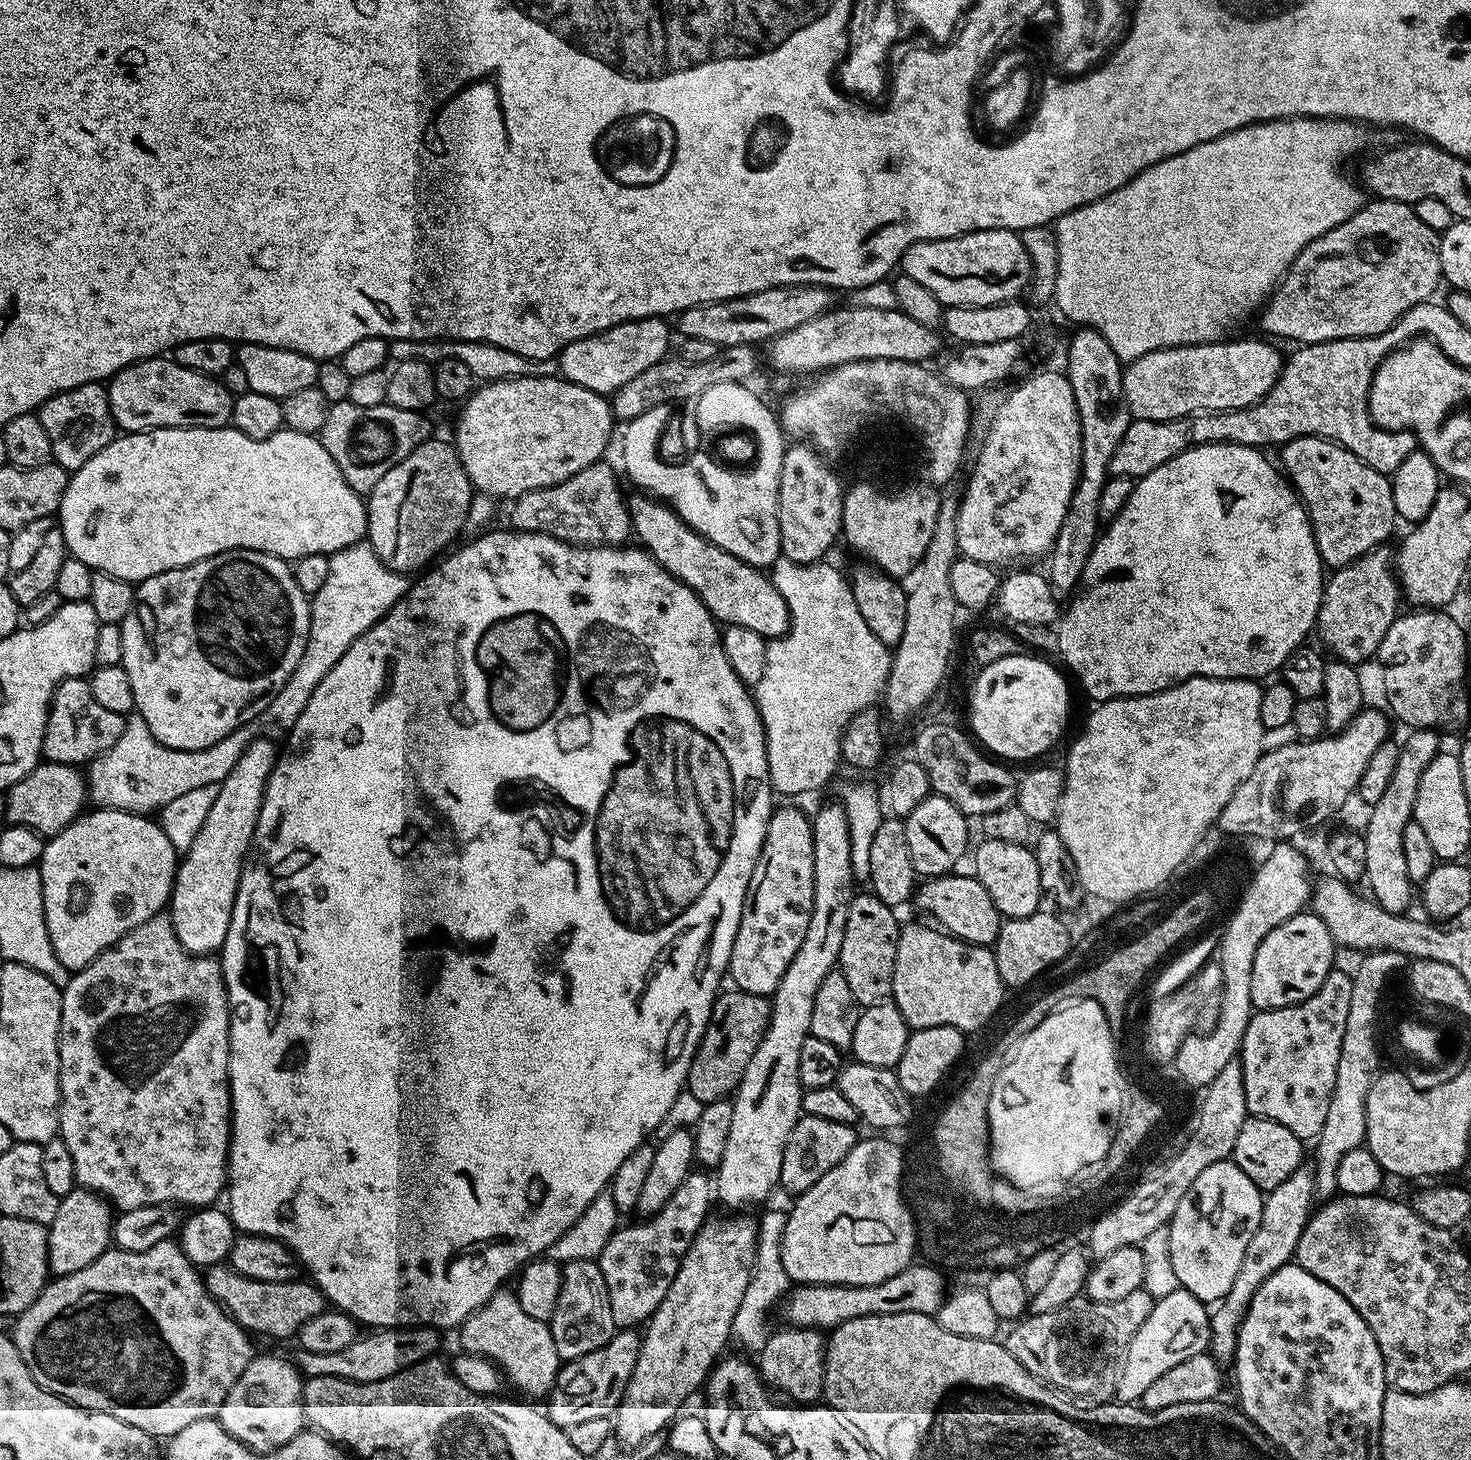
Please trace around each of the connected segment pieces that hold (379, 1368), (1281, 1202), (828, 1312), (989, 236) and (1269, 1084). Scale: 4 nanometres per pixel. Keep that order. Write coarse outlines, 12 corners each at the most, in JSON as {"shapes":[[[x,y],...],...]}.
{"shapes":[[[382,1328],[334,1354],[297,1351],[305,1377],[382,1382],[437,1355],[435,1328]],[[1301,1166],[1264,1196],[1234,1286],[1211,1309],[1210,1355],[1236,1358],[1258,1286],[1293,1263],[1316,1173]],[[913,1262],[877,1284],[805,1284],[782,1300],[794,1328],[878,1314],[936,1316],[945,1273]],[[1011,228],[919,240],[903,275],[945,306],[1015,300],[1034,280]],[[1352,978],[1257,1011],[1238,1059],[1249,1116],[1315,1141]]]}

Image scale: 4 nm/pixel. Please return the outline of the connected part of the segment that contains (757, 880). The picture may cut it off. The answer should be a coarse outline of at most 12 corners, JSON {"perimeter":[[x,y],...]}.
{"perimeter":[[777,807],[727,975],[771,997],[814,906],[812,821]]}

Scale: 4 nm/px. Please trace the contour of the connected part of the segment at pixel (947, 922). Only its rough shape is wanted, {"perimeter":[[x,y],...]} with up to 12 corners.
{"perimeter":[[975,875],[921,883],[914,904],[948,935],[995,945],[1002,923]]}

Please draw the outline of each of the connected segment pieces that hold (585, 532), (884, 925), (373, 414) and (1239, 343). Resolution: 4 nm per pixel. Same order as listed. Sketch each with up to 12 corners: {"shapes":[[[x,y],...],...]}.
{"shapes":[[[605,462],[515,497],[511,527],[567,544],[633,535]],[[853,895],[838,971],[856,1003],[891,997],[902,927],[891,906]],[[329,407],[318,433],[342,478],[367,494],[419,444],[424,412]],[[1267,339],[1159,348],[1124,368],[1137,420],[1248,408],[1280,377]]]}

